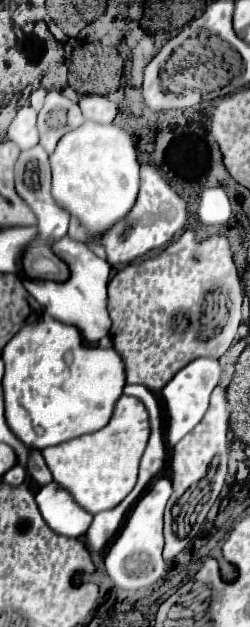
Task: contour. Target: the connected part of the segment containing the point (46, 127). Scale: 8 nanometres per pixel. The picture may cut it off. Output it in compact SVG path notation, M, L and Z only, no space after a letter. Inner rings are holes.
M51 90L47 94L45 106L39 112L39 134L41 146L51 154L57 142L77 126L85 122L79 104L65 98L59 90Z

